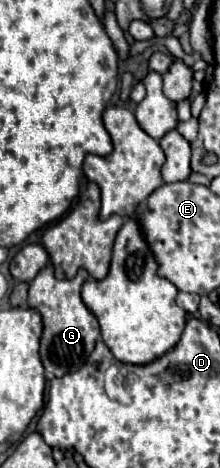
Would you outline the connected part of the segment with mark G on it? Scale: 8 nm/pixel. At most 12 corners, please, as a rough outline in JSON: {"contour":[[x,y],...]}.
{"contour":[[47,264],[29,286],[43,318],[41,360],[63,376],[85,364],[99,338],[81,300],[89,278],[57,280]]}

